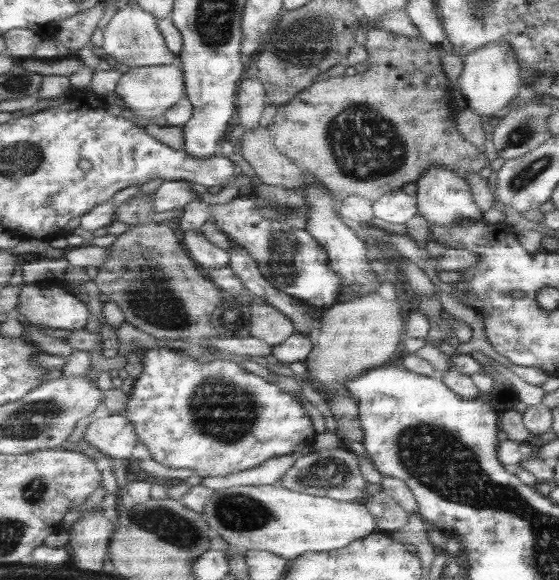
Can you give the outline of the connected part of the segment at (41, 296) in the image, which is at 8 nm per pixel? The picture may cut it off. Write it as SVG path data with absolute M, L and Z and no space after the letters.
M23 285L18 316L32 326L80 331L90 322L90 308L68 288Z

